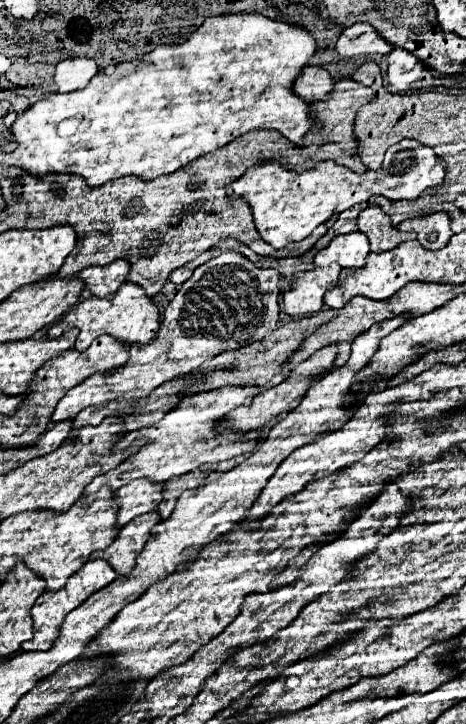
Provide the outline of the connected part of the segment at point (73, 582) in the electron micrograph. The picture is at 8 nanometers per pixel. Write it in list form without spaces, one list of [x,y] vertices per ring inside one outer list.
[[[91,559],[91,561],[87,561],[87,563],[65,583],[63,589],[41,593],[39,599],[35,601],[33,609],[31,609],[33,633],[35,633],[35,635],[33,635],[31,641],[25,641],[25,643],[21,645],[21,649],[23,649],[23,651],[47,651],[47,649],[51,649],[53,641],[55,641],[57,635],[59,635],[59,627],[61,627],[65,615],[67,615],[69,611],[73,611],[79,603],[83,603],[91,593],[103,589],[105,585],[109,585],[109,583],[115,581],[115,579],[117,579],[117,573],[115,573],[115,569],[111,569],[111,565],[109,565],[107,561],[103,561],[103,559]]]

